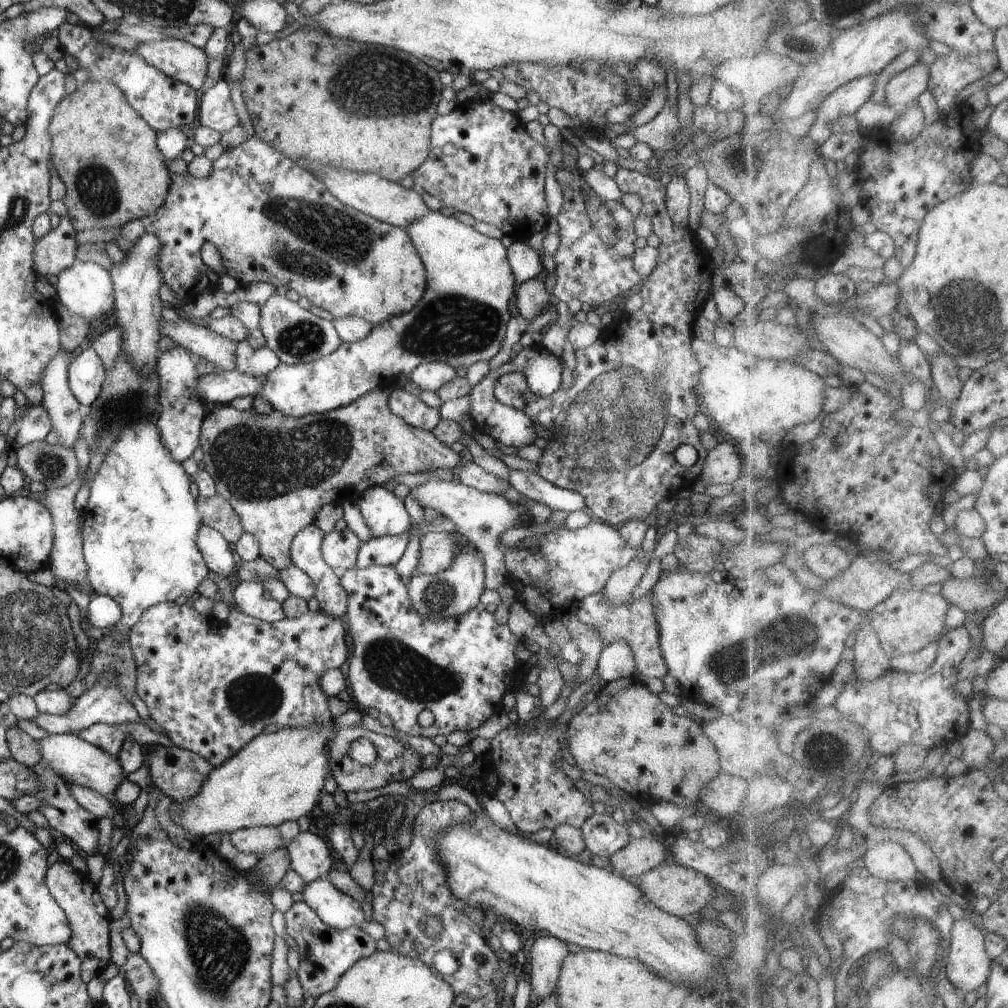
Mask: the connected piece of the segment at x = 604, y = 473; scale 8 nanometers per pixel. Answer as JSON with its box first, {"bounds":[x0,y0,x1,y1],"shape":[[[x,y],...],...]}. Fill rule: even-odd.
{"bounds":[495,168,717,524],"shape":[[[618,168],[616,177],[614,179],[616,184],[620,187],[623,193],[636,193],[641,203],[641,208],[644,208],[644,212],[650,217],[652,221],[653,232],[660,238],[660,246],[658,248],[658,258],[654,270],[644,278],[642,284],[640,284],[639,295],[642,297],[642,307],[634,314],[626,314],[620,319],[614,320],[611,325],[606,326],[601,332],[602,336],[594,341],[594,344],[587,346],[585,349],[575,350],[575,363],[576,369],[573,371],[574,382],[572,387],[563,392],[561,389],[551,394],[549,397],[540,397],[535,395],[528,387],[525,380],[525,376],[521,372],[511,372],[507,375],[502,375],[495,384],[495,397],[505,405],[509,407],[520,409],[524,414],[530,417],[530,420],[538,424],[538,428],[548,428],[553,431],[553,440],[548,443],[545,449],[543,449],[542,457],[539,459],[538,466],[540,469],[538,474],[546,479],[548,482],[554,484],[554,486],[568,489],[578,494],[581,494],[585,500],[585,506],[588,506],[594,514],[594,519],[602,520],[604,523],[624,524],[632,519],[645,520],[648,516],[651,518],[656,513],[656,505],[660,500],[664,498],[676,498],[676,493],[684,488],[690,489],[690,484],[699,478],[701,470],[707,455],[707,450],[702,445],[698,437],[698,429],[692,423],[692,418],[696,416],[696,412],[700,410],[700,404],[698,404],[697,388],[696,384],[701,377],[701,367],[696,359],[696,356],[691,353],[692,342],[696,341],[694,334],[694,320],[700,316],[700,312],[704,307],[704,304],[708,298],[712,295],[713,285],[717,282],[717,269],[715,262],[715,255],[708,250],[699,241],[698,236],[690,228],[684,228],[679,224],[676,224],[667,214],[666,206],[666,180],[658,180],[650,178],[648,176],[639,173],[638,171],[628,170],[626,168]],[[691,444],[699,454],[698,462],[691,467],[684,468],[676,462],[673,452],[675,447],[680,445]]]}

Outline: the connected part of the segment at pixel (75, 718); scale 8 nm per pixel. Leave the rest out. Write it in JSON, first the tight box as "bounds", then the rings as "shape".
{"bounds":[33,677,143,735],"shape":[[[100,677],[88,693],[80,695],[66,714],[47,715],[38,713],[33,721],[51,735],[77,735],[82,729],[87,729],[96,723],[108,723],[111,725],[129,722],[143,723],[143,720],[138,716],[138,713],[132,706],[132,702],[123,695],[121,689],[113,681],[109,681],[106,677]]]}

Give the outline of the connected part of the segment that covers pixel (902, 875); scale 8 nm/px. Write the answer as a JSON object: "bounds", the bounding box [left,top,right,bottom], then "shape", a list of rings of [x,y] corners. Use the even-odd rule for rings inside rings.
{"bounds":[862,840,921,881],"shape":[[[884,840],[872,846],[862,864],[885,881],[914,880],[921,872],[908,848],[896,841]]]}

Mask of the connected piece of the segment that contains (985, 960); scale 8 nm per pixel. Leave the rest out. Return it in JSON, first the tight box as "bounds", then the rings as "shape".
{"bounds":[950,919,993,992],"shape":[[[958,919],[953,928],[950,978],[964,992],[974,992],[988,984],[993,975],[993,959],[987,948],[987,935],[973,921]]]}

